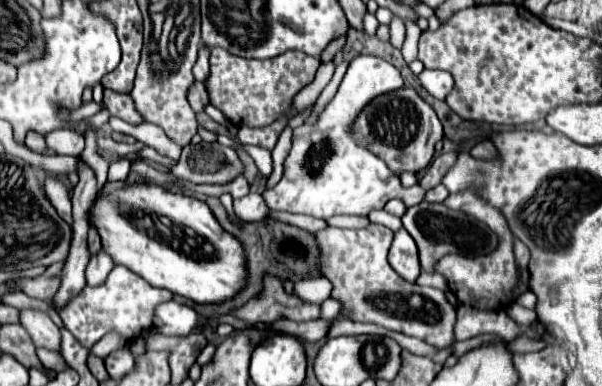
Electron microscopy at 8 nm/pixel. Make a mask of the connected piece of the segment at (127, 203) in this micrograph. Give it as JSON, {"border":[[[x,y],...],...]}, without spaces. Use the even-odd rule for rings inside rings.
{"border":[[[105,182],[89,208],[89,224],[101,238],[103,252],[111,254],[117,264],[127,266],[151,286],[167,288],[173,294],[185,296],[193,302],[221,302],[233,298],[245,284],[245,256],[243,246],[227,234],[215,220],[209,206],[183,192],[171,192],[159,184],[129,184],[129,182]]]}

